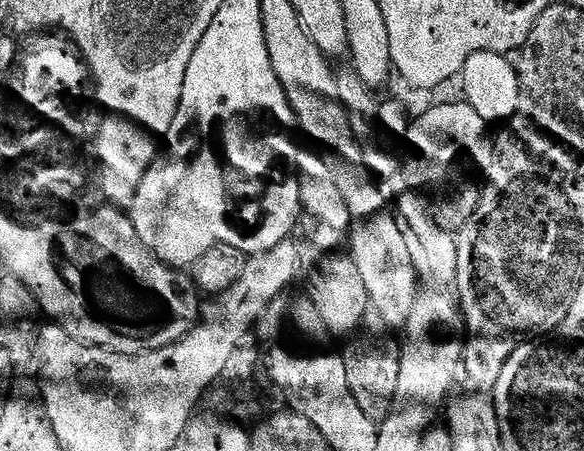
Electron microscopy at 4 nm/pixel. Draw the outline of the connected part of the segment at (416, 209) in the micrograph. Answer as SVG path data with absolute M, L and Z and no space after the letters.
M364 146L364 163L378 179L385 195L400 194L396 198L394 213L402 228L402 236L406 236L406 248L410 248L410 256L414 256L417 274L428 278L432 284L452 284L456 281L458 272L458 244L456 234L453 231L436 223L433 211L419 198L421 196L415 189L406 189L405 171L402 169L402 162L394 155L387 154L380 146Z

